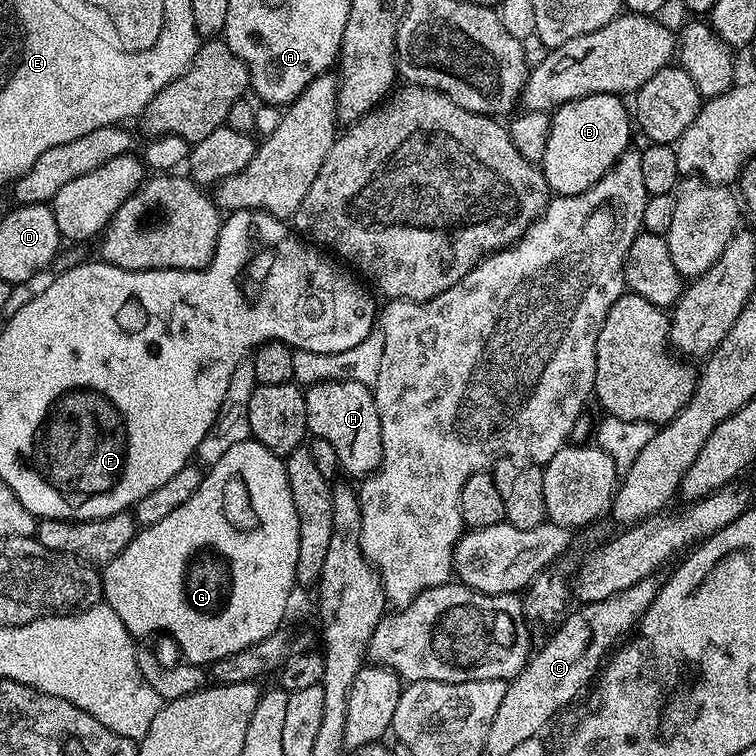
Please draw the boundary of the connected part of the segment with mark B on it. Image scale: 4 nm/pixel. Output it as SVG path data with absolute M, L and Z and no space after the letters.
M590 94L560 105L551 113L542 171L549 189L556 196L582 194L616 165L616 159L629 151L628 139L634 132L630 108L614 94Z

